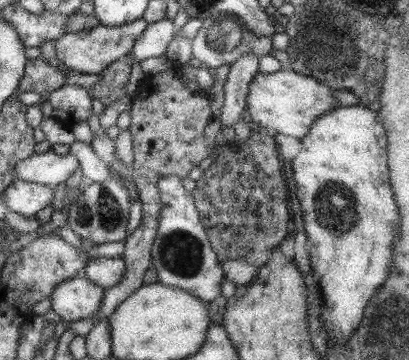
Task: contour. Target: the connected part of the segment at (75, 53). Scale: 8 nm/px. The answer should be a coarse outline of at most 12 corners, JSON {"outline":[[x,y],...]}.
{"outline":[[150,23],[97,25],[55,40],[64,69],[99,74]]}

